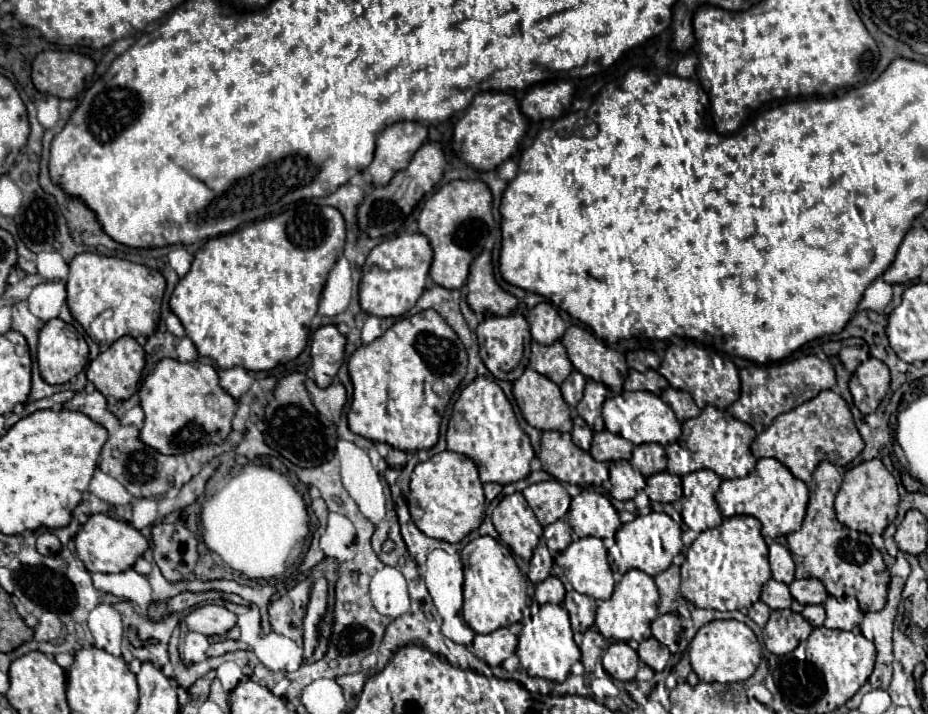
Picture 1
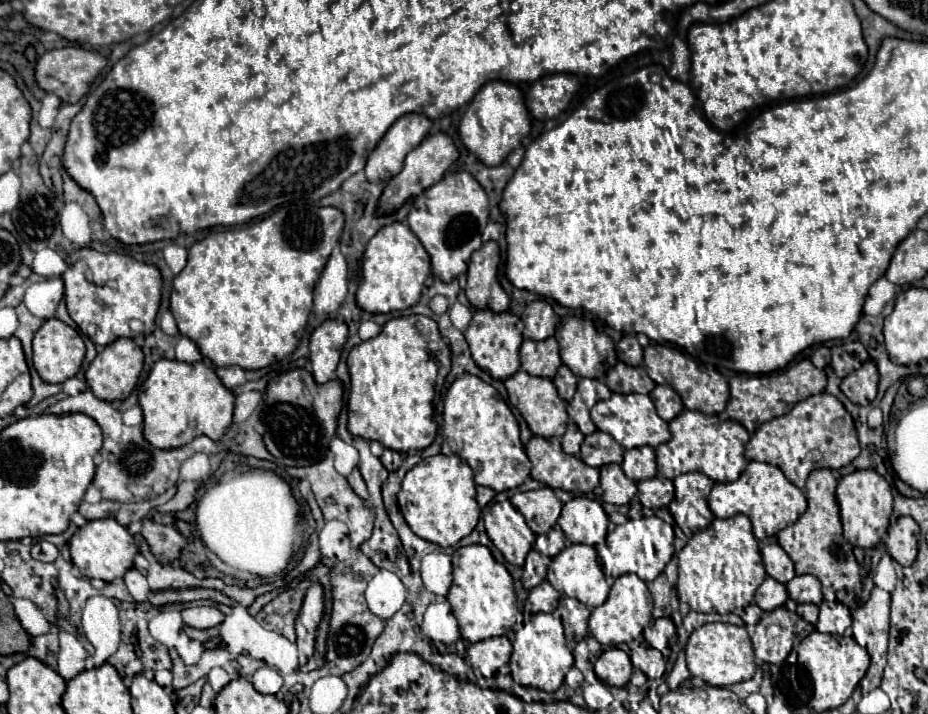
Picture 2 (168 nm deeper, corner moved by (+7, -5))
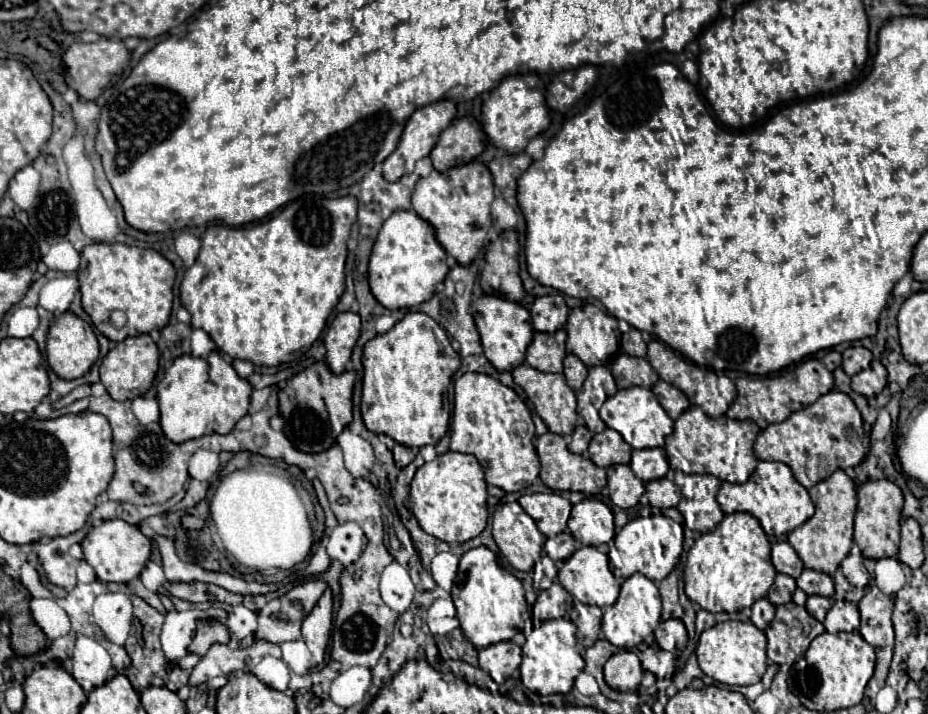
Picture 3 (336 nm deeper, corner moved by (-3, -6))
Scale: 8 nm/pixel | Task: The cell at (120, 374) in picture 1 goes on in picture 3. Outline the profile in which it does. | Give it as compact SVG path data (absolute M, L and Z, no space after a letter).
M150 334L126 338L126 340L118 342L116 348L112 348L104 356L104 360L100 364L100 380L114 400L132 400L136 396L146 394L148 388L152 386L154 376L158 372L158 360L160 360L160 352L158 352L158 346L154 344L154 340L150 338Z

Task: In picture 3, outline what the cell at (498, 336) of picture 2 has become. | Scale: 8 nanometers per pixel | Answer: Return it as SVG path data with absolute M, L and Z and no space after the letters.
M484 294L478 300L474 300L472 310L474 310L474 322L476 322L480 338L482 338L484 356L492 362L492 366L500 372L514 370L516 366L520 366L524 362L526 348L534 336L530 312L524 306L520 306L518 302L512 302L512 300L506 300L500 296L492 296L492 294Z

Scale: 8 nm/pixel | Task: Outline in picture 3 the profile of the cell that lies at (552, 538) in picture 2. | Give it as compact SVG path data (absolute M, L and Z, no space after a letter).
M562 532L556 536L550 536L544 544L544 552L552 558L552 560L566 560L570 554L574 554L576 544L570 532Z

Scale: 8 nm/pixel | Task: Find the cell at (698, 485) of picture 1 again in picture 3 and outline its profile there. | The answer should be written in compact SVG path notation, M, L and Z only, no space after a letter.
M676 470L674 484L680 486L682 498L678 510L690 530L708 532L724 518L724 512L716 502L716 492L720 488L718 478L710 474L684 474L682 470Z

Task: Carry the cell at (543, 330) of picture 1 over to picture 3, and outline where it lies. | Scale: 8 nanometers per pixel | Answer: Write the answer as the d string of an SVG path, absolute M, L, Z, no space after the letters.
M560 294L540 296L530 308L532 326L538 332L556 332L566 324L568 306Z

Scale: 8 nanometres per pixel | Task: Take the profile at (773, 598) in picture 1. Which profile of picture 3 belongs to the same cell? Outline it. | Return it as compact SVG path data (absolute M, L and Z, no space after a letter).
M776 574L776 580L774 584L770 586L768 590L768 600L774 604L774 606L780 606L780 604L786 604L792 600L792 594L796 590L796 580L788 574Z

